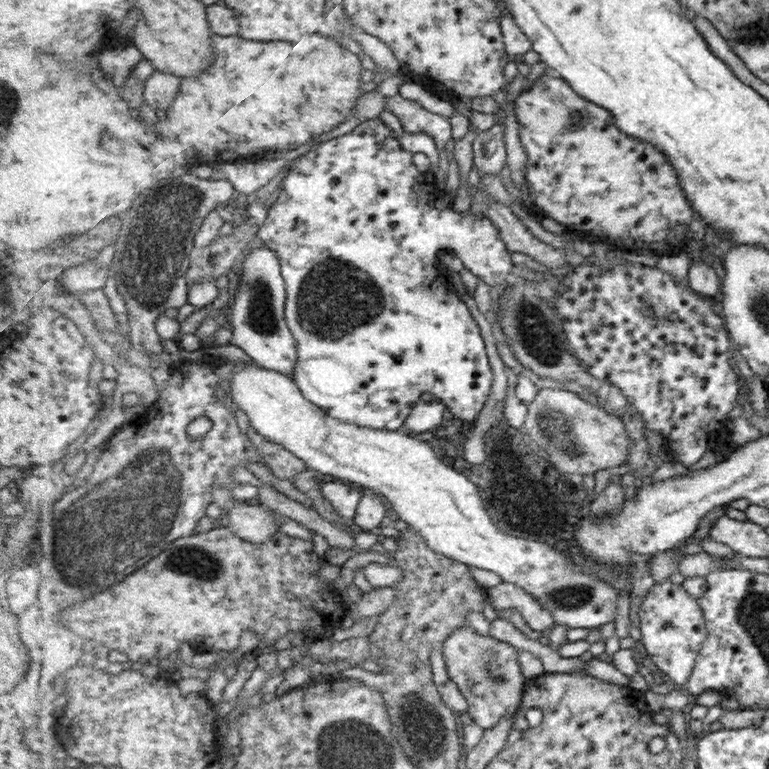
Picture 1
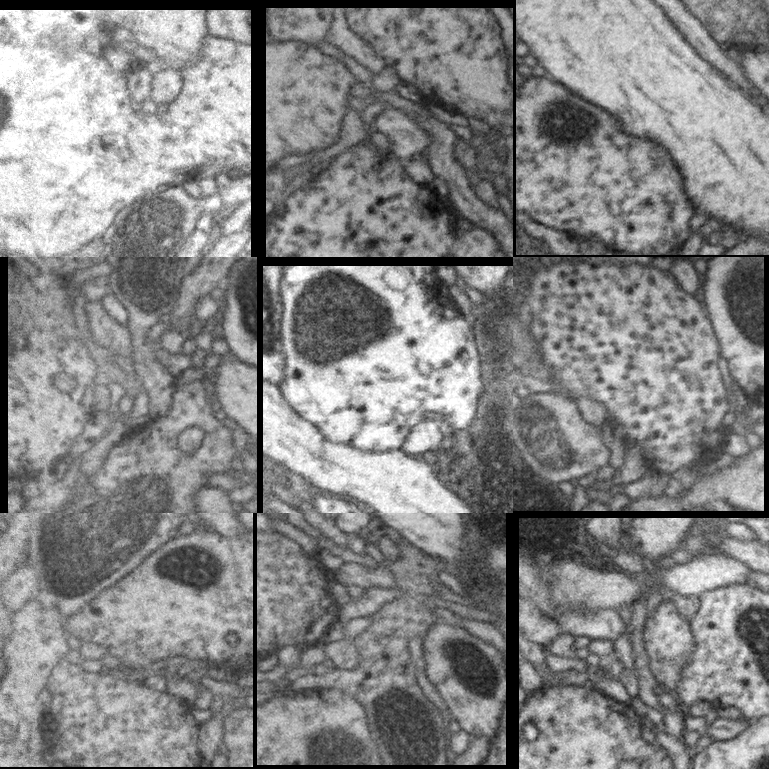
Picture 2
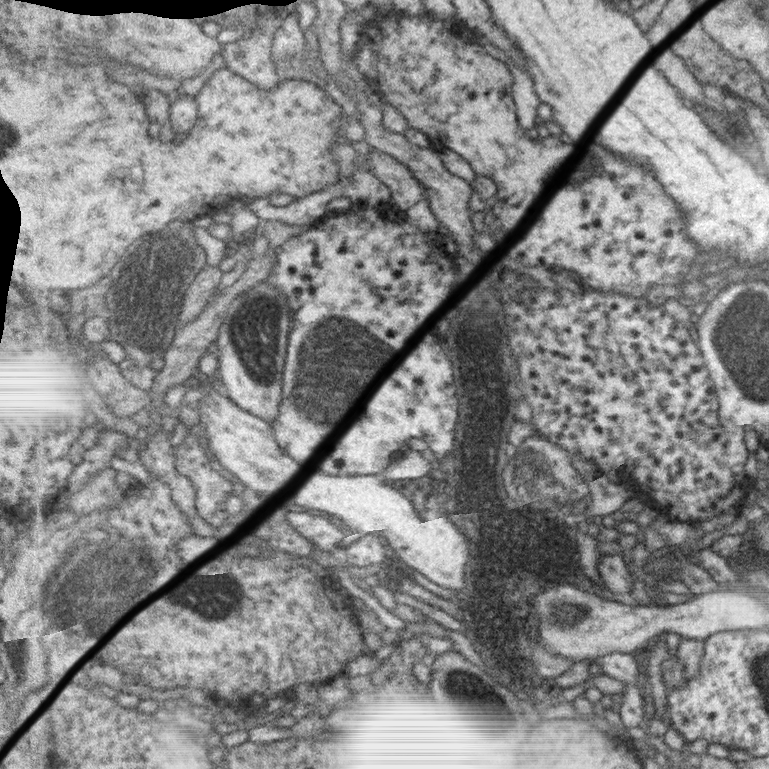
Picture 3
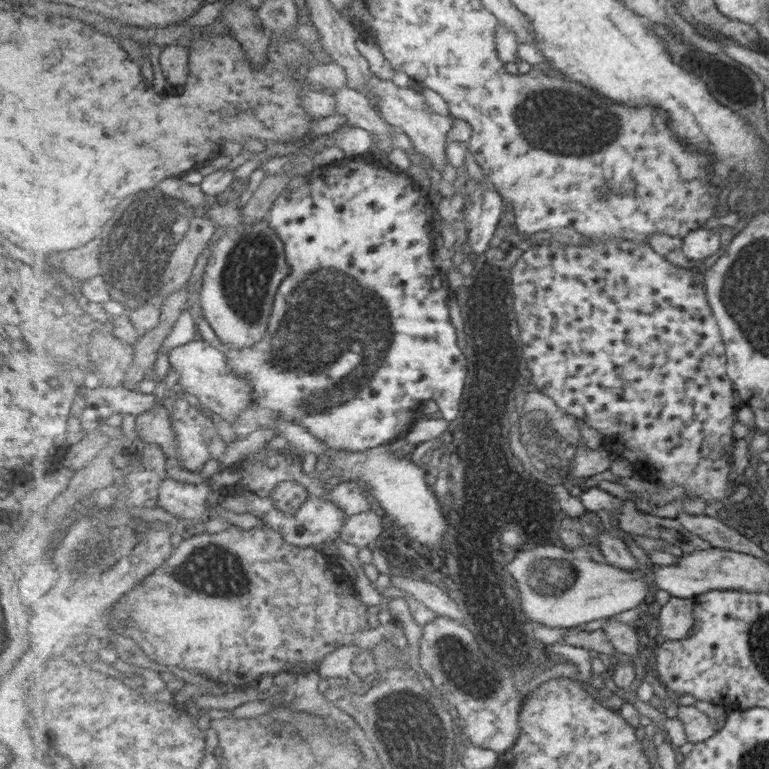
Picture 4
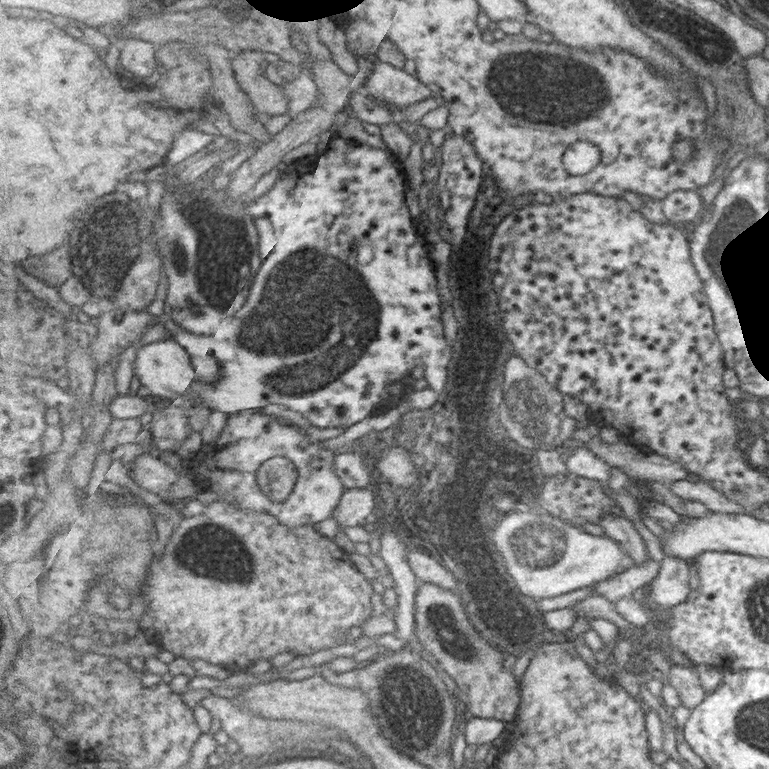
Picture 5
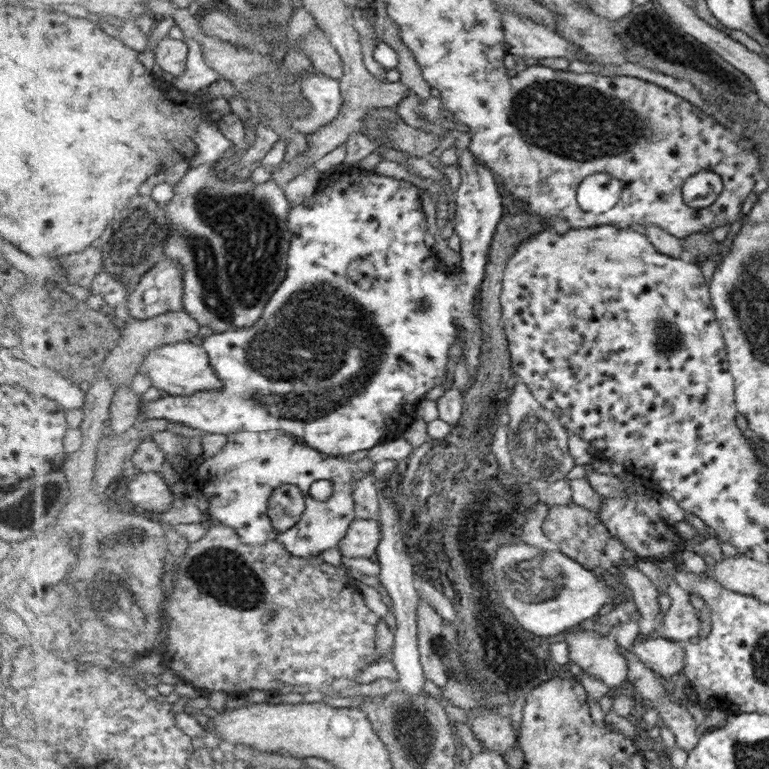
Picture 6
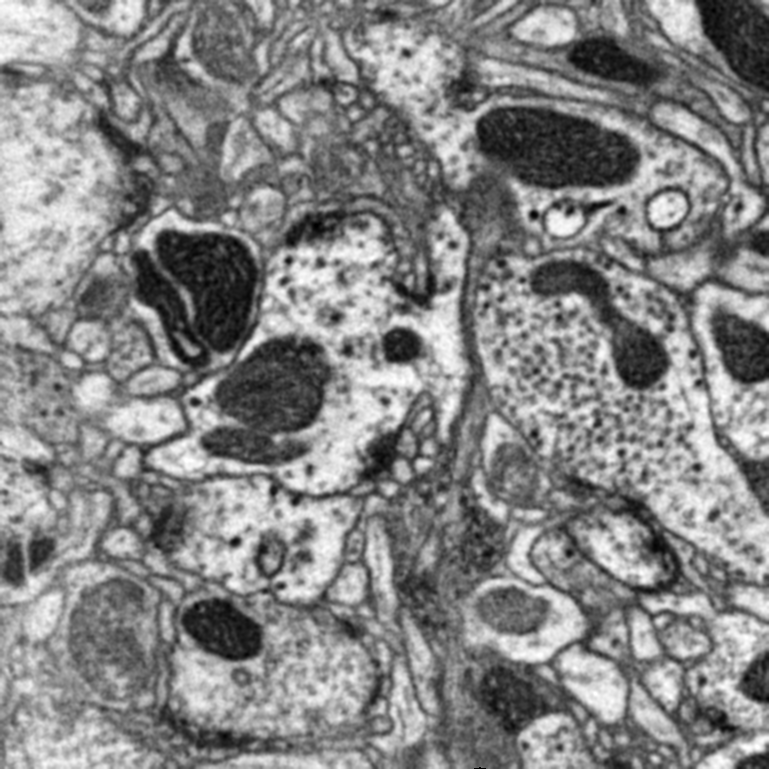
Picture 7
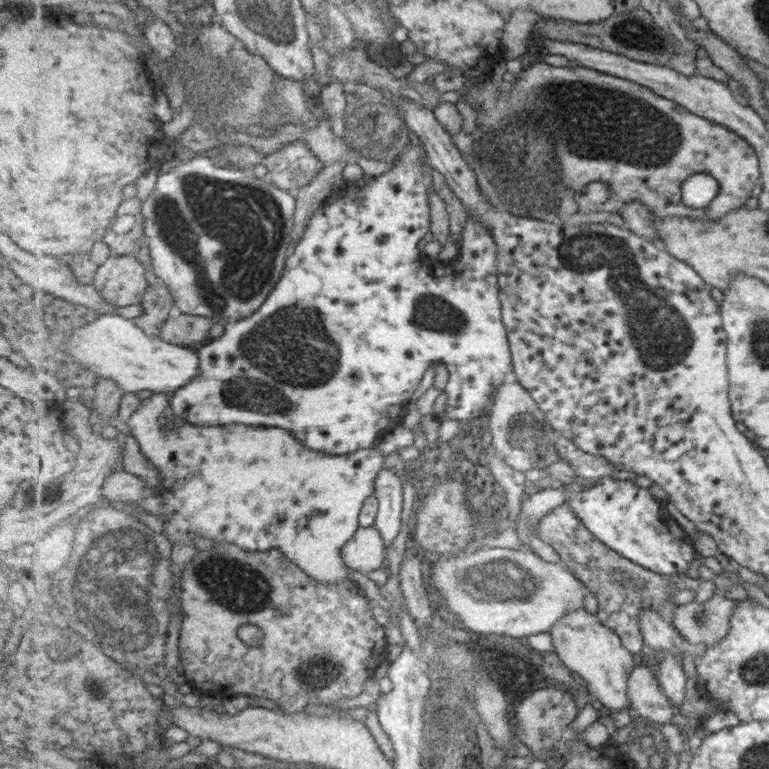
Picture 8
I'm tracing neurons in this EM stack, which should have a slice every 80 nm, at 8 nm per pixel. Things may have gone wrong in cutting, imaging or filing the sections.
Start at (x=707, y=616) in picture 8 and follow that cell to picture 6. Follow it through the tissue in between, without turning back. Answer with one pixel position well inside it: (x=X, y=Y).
(x=681, y=623)

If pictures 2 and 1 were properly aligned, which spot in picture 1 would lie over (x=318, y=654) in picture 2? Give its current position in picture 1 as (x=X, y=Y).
(x=333, y=652)

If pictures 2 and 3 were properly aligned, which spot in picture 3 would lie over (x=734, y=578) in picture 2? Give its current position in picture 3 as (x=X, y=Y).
(x=740, y=617)

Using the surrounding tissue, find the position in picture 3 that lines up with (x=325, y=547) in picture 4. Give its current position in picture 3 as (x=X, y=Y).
(x=329, y=572)

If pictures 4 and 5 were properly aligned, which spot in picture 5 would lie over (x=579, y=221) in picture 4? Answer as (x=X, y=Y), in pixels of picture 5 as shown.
(x=560, y=187)

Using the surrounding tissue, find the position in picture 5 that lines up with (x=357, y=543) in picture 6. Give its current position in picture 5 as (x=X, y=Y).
(x=350, y=517)

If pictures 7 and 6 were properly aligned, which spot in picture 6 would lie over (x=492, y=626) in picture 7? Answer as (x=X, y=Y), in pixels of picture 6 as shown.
(x=499, y=595)

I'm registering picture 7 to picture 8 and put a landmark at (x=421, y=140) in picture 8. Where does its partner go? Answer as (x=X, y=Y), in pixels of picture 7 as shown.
(x=385, y=177)

